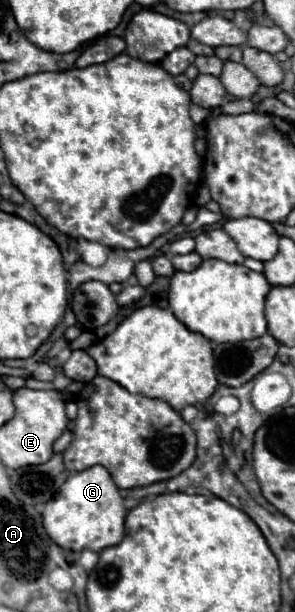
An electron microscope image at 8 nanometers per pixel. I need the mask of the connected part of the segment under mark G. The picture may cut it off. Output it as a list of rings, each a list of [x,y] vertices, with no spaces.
[[[94,465],[68,477],[58,495],[44,505],[42,523],[50,539],[68,551],[102,551],[118,545],[124,537],[126,509],[122,507],[122,495],[114,485],[110,473],[102,465]]]

